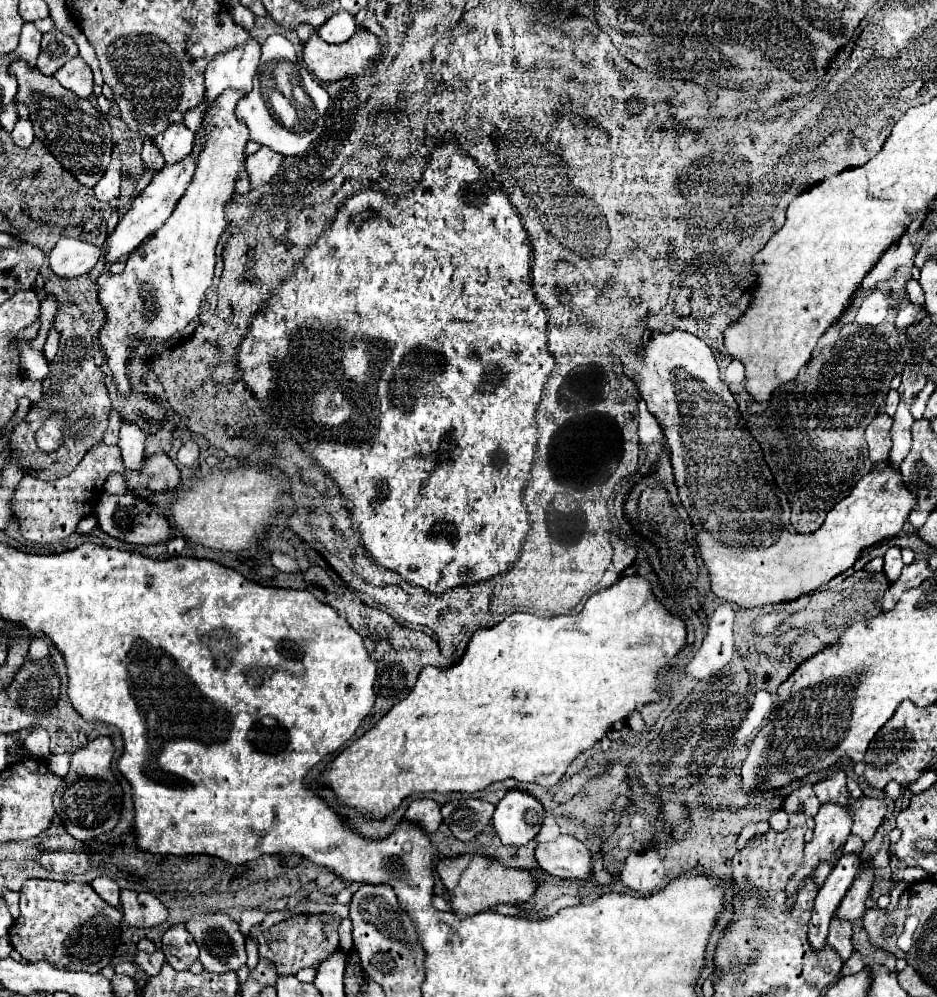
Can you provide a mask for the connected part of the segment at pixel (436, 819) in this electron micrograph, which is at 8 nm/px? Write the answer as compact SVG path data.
M416 799L408 805L406 809L406 815L404 815L408 821L412 823L418 823L422 825L428 833L434 833L438 827L440 827L440 805L436 801L430 801L430 799Z

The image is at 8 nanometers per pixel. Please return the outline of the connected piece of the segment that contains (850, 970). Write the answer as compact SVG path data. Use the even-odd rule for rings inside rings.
M854 951L854 953L850 955L850 959L844 963L842 975L854 975L854 973L858 973L860 969L864 969L864 961L862 961L862 955L860 955L858 951Z

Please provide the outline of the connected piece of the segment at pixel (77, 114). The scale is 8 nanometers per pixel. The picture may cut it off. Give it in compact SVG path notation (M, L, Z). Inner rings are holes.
M20 59L8 67L8 73L18 81L16 101L30 109L30 121L34 125L36 137L82 185L94 187L106 171L114 147L106 117L88 99L74 95L54 77L42 75L36 67L30 67Z

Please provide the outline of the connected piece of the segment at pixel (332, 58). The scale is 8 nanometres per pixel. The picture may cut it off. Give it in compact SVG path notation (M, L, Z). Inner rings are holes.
M316 29L310 31L310 39L304 43L304 51L302 51L302 61L306 63L306 69L316 75L320 81L338 81L342 77L348 77L348 75L360 75L364 73L366 65L380 53L380 43L378 43L378 37L372 35L370 31L366 29L358 29L352 39L348 39L346 43L340 43L340 45L330 45L326 43Z

